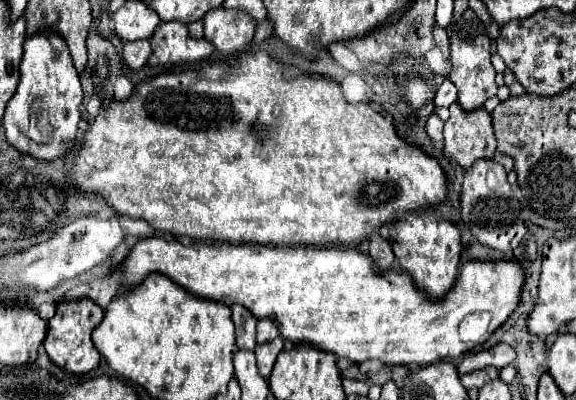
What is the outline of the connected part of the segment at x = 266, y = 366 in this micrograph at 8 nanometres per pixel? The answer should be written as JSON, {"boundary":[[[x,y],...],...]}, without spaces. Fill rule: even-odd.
{"boundary":[[[276,337],[274,341],[270,343],[264,343],[264,345],[256,345],[256,359],[258,359],[258,371],[264,379],[268,379],[274,363],[276,363],[276,357],[280,355],[280,351],[284,349],[284,339],[282,337]]]}

